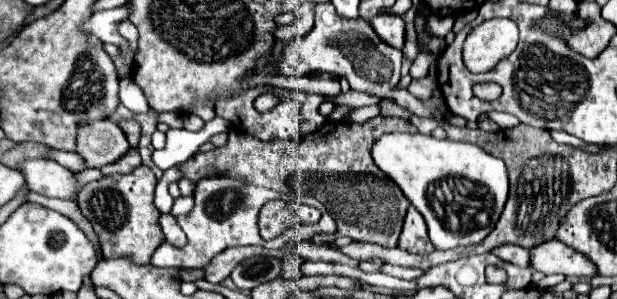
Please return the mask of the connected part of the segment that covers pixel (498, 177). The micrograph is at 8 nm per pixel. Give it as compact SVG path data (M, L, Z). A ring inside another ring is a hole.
M388 132L372 144L372 160L394 184L400 186L410 204L424 216L430 240L436 250L470 246L484 240L498 222L498 216L502 214L502 208L508 198L508 174L504 162L500 158L490 156L476 144L452 142L448 138L438 140L420 132Z

